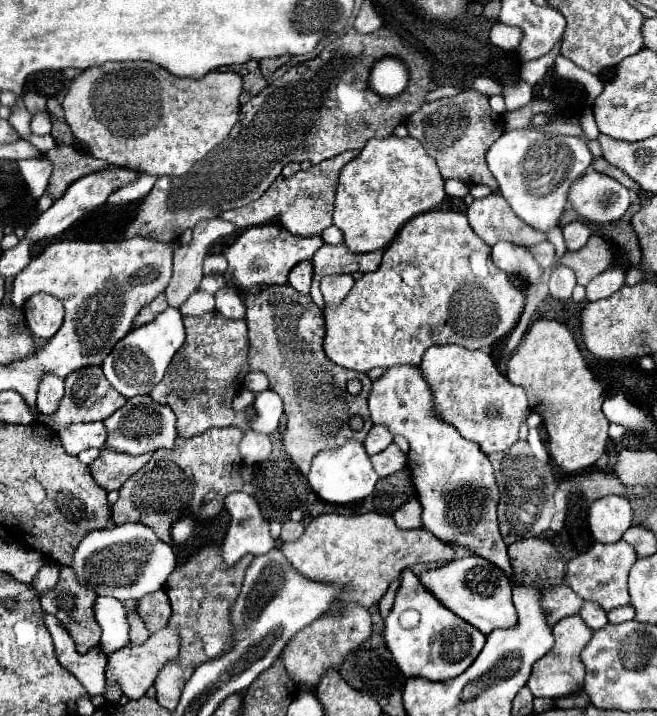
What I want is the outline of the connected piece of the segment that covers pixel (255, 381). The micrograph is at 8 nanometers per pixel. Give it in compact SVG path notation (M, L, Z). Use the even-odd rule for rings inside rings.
M248 373L244 379L244 387L248 387L254 393L260 393L268 389L268 377L264 377L262 373Z

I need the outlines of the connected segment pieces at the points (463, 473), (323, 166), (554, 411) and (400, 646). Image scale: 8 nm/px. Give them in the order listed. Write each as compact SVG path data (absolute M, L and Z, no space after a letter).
M412 365L386 369L386 373L372 383L368 407L374 423L386 425L392 435L404 435L410 443L408 471L422 505L422 527L444 543L468 547L474 555L484 557L510 575L512 567L496 519L500 491L494 469L474 441L466 441L452 425L436 417L430 387L420 369Z
M344 151L342 155L336 155L332 159L326 159L318 165L312 165L308 171L298 171L292 177L278 175L272 187L256 201L250 205L244 205L242 209L232 209L220 213L220 219L234 223L238 229L248 229L256 225L266 225L278 219L278 223L290 231L292 235L308 237L308 235L318 235L326 227L332 225L332 213L334 213L334 197L336 197L336 187L338 187L338 175L340 169L358 155L360 151Z
M534 321L508 361L508 379L526 389L530 409L544 417L552 459L570 475L588 471L605 452L609 421L602 413L604 389L586 367L584 357L564 323Z
M404 569L400 579L402 585L396 593L394 607L384 619L384 637L404 677L418 675L430 681L446 681L464 673L482 651L486 637L442 607L424 587L420 587L420 581L410 569Z

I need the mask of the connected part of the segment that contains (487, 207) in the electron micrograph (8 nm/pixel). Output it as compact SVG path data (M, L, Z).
M500 193L486 199L474 199L474 203L466 209L466 217L472 231L490 247L498 241L532 247L546 239L546 235L540 235L540 231L528 227L528 223L514 215Z

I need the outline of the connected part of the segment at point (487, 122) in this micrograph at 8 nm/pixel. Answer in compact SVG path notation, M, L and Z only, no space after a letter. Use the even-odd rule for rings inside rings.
M462 91L454 97L442 97L438 101L424 103L406 119L406 129L408 135L418 139L424 145L426 153L436 159L440 175L444 179L458 179L466 185L484 183L494 191L498 189L494 175L488 171L484 155L504 131L504 119L490 109L486 95L480 95L476 91Z

